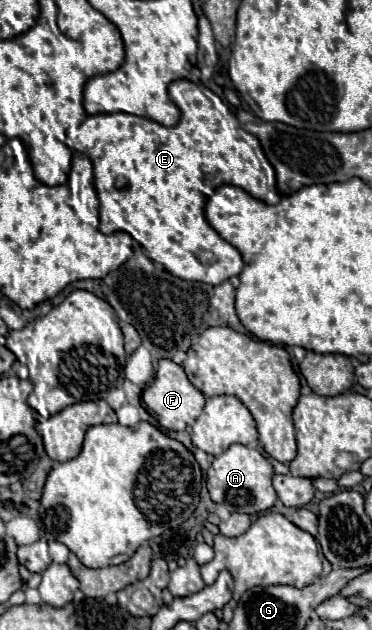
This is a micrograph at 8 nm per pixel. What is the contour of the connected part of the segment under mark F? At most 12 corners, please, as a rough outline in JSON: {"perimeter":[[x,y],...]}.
{"perimeter":[[160,359],[142,401],[168,431],[188,429],[204,395]]}

